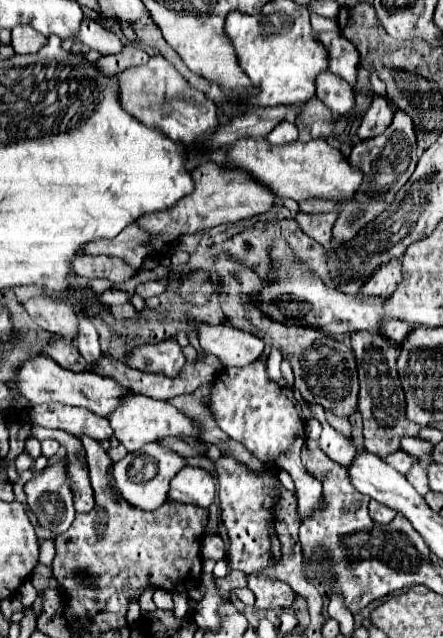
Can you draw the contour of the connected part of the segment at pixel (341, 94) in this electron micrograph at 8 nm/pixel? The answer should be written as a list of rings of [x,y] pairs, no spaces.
[[[321,72],[317,76],[317,94],[315,94],[335,116],[345,116],[355,104],[353,88],[331,72]]]

